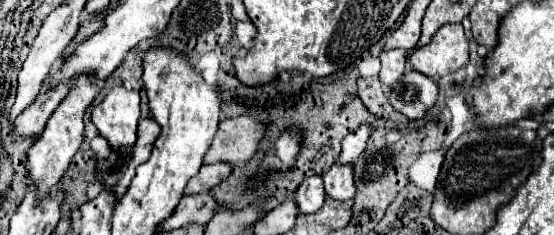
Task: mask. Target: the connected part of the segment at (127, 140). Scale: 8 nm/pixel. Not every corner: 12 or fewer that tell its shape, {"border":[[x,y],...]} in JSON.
{"border":[[111,88],[91,122],[111,148],[135,142],[139,92]]}

